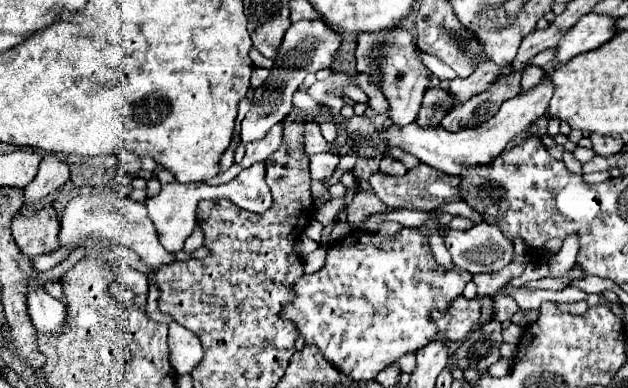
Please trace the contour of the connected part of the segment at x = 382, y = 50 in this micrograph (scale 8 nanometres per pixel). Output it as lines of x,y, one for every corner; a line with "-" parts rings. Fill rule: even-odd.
397,26
395,30
387,32
361,32
357,34
357,72
367,72
369,76
379,76
383,80
383,94
391,106
389,118
395,126
405,126
415,122
421,98
429,88
427,80
431,78
431,70
419,58
419,46
413,40
413,34
407,28
-
379,56
379,58
377,58
-
377,58
377,60
375,60

